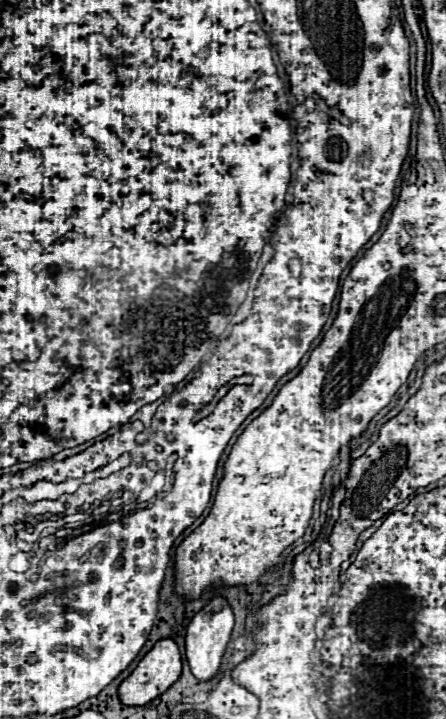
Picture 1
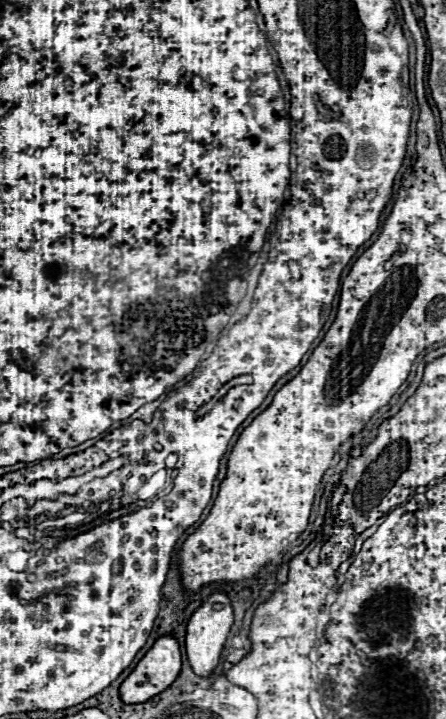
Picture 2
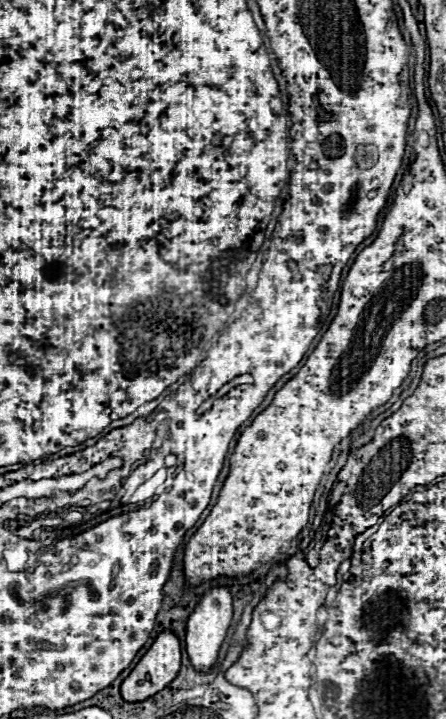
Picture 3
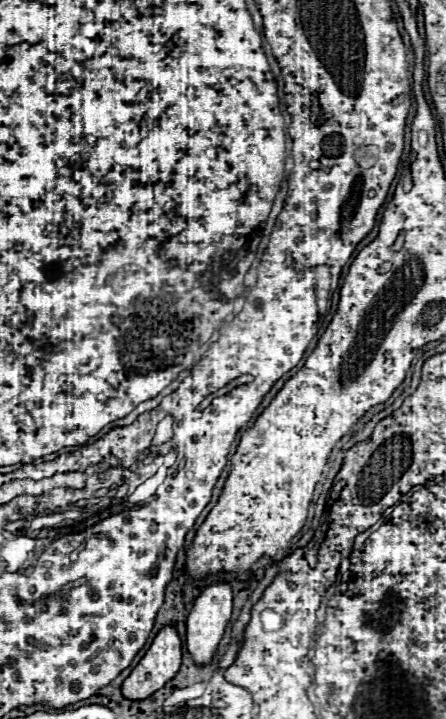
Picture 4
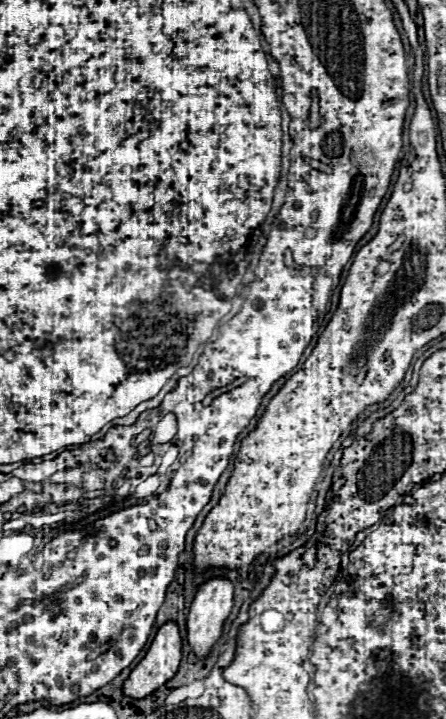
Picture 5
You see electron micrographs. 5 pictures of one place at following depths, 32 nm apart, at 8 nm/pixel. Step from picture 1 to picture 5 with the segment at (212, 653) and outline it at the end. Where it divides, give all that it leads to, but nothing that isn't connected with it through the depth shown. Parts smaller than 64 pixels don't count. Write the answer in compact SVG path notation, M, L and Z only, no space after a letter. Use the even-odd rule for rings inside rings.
M216 576L198 586L188 614L188 642L192 652L204 658L222 634L224 620L234 604L234 584Z

